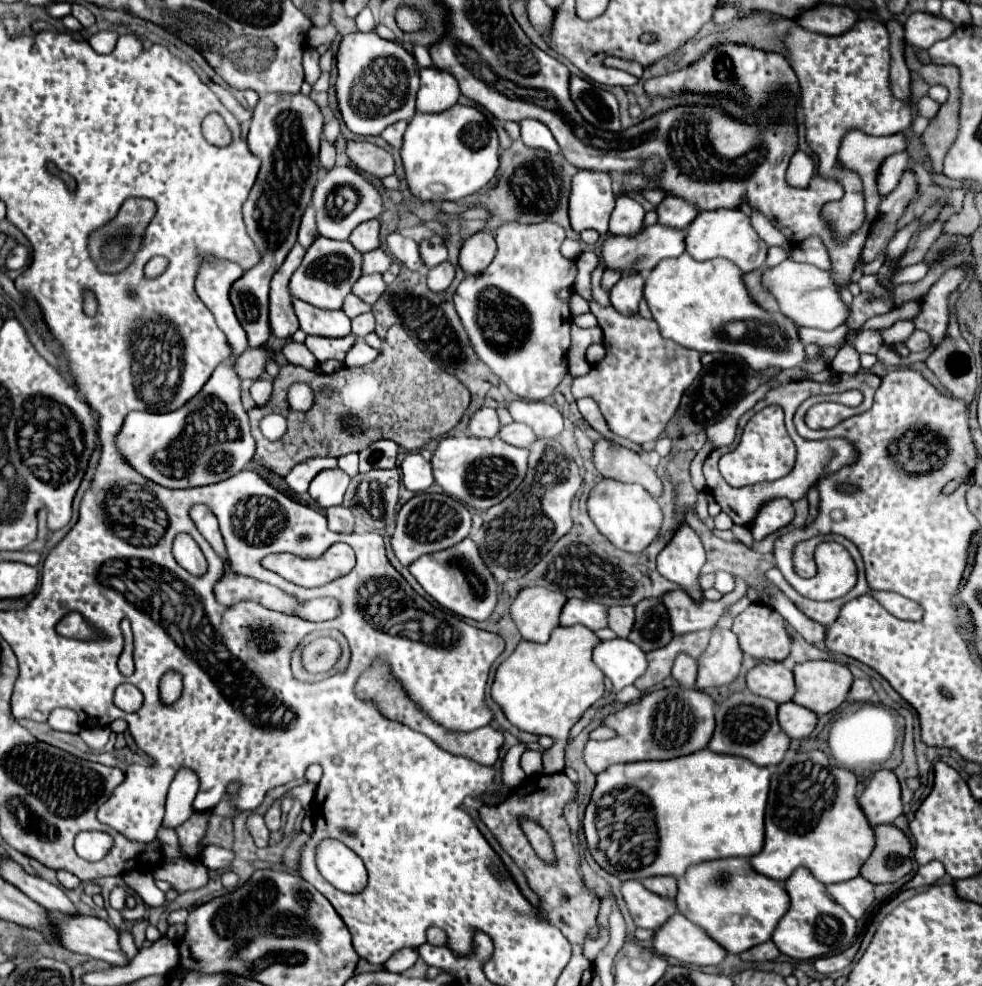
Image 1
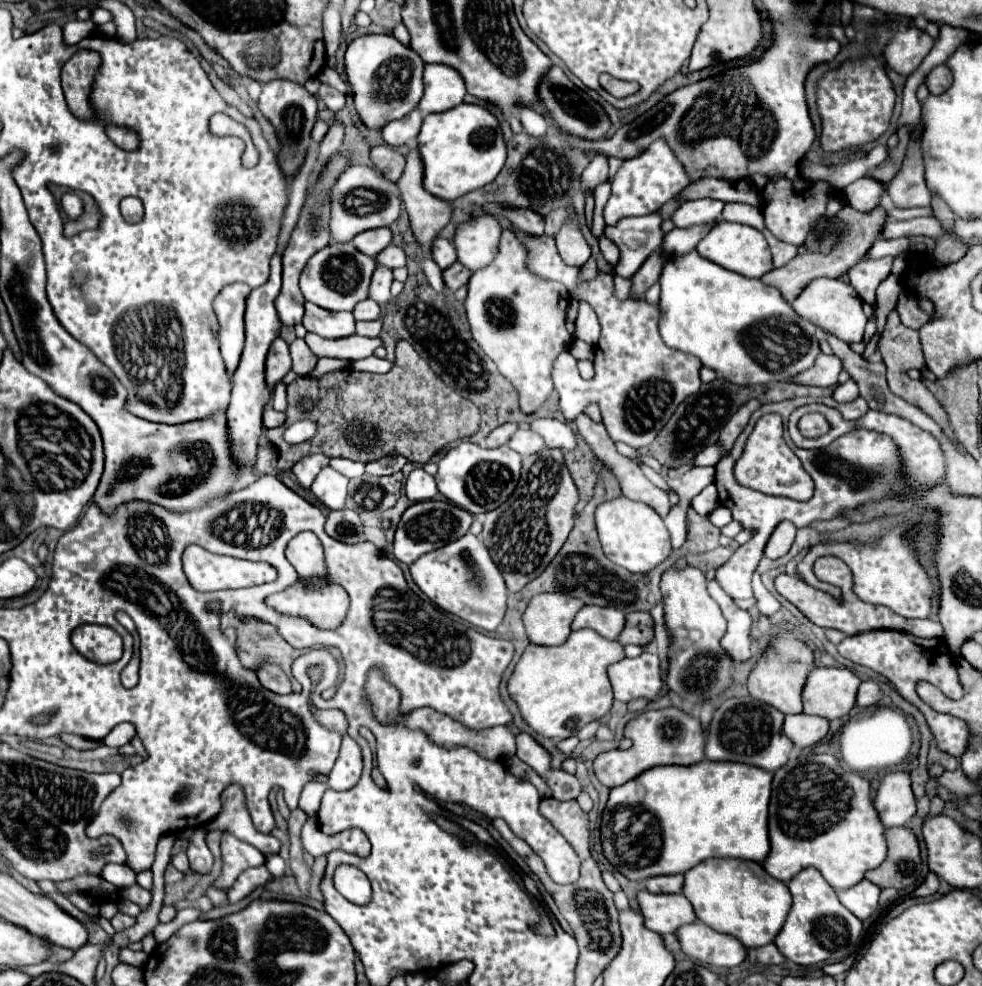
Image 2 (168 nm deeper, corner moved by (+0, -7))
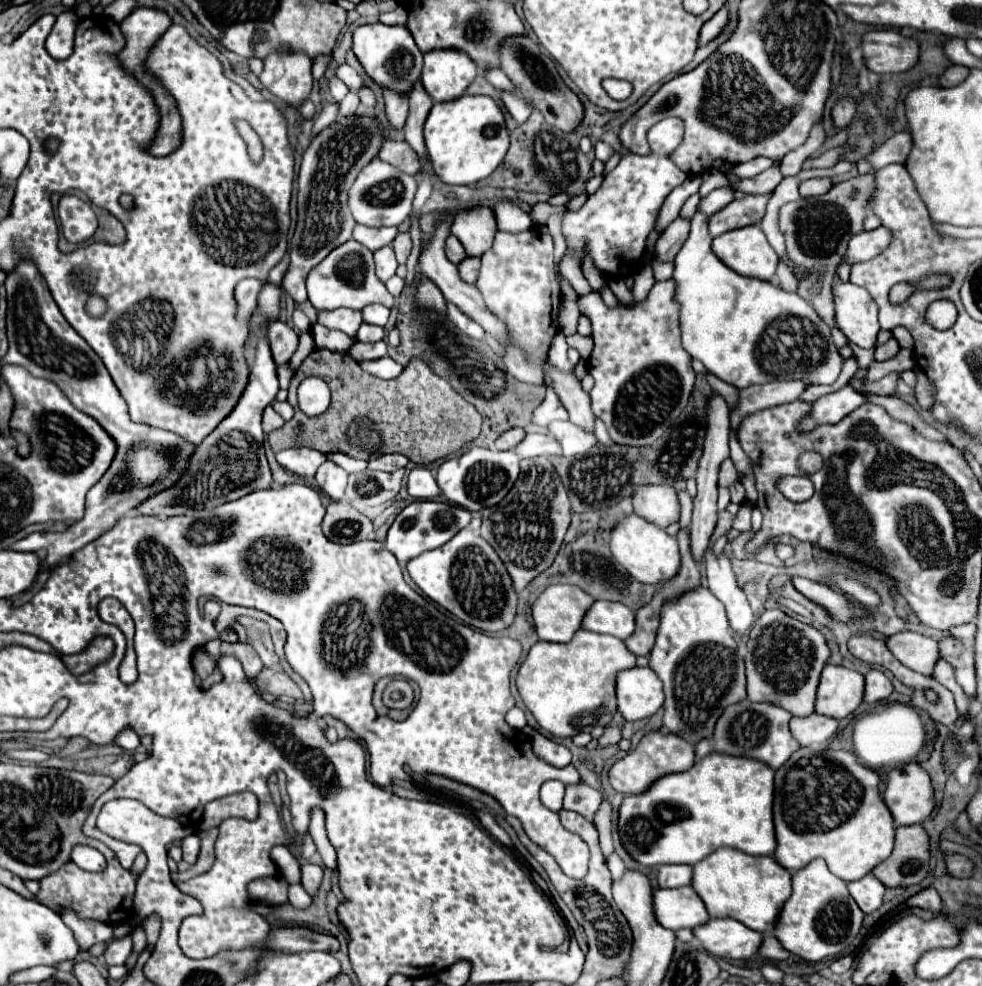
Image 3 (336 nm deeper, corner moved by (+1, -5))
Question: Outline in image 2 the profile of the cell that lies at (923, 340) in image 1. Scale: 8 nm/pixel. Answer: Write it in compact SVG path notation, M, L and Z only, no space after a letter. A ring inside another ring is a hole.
M893 310L889 314L889 318L887 318L887 326L885 326L883 338L879 342L879 350L883 352L883 362L885 362L887 368L886 378L891 392L897 394L897 396L901 396L901 398L905 398L911 404L917 404L923 412L927 412L929 416L933 416L933 420L945 430L945 434L957 442L953 430L947 424L947 416L945 416L943 408L937 404L935 396L923 386L923 382L913 382L907 376L907 370L911 370L911 368L923 368L925 366L925 360L923 360L923 352L921 352L921 344L919 344L919 334L915 330L911 330L911 328L905 328L903 324L899 324L897 310Z

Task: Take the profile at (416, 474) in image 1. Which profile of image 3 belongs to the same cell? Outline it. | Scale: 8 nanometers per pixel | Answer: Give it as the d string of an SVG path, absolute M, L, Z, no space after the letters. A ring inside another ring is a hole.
M416 466L410 474L408 474L408 494L416 500L430 500L434 496L440 494L438 482L432 476L432 472L424 466Z

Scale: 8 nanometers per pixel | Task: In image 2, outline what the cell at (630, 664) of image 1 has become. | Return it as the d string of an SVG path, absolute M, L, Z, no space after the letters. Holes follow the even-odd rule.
M643 652L639 658L625 658L609 666L609 680L613 686L615 700L631 702L645 698L655 702L661 698L663 680L661 680L661 662L659 656Z

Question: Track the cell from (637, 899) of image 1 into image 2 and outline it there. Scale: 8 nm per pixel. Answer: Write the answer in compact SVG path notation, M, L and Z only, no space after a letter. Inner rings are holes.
M643 890L639 892L639 910L645 916L645 926L661 936L697 920L693 906L683 894L651 894Z

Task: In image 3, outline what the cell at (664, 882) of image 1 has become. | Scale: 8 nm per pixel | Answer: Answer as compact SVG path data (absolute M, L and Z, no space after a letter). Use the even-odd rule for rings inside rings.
M660 866L658 870L658 886L660 888L680 888L692 882L690 866Z

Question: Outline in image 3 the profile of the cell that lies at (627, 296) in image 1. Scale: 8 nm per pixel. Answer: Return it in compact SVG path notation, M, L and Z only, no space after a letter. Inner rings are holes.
M676 218L658 238L656 246L654 246L654 258L658 262L672 262L672 258L678 254L680 246L684 244L684 240L688 238L688 230L690 230L690 220L684 218Z

